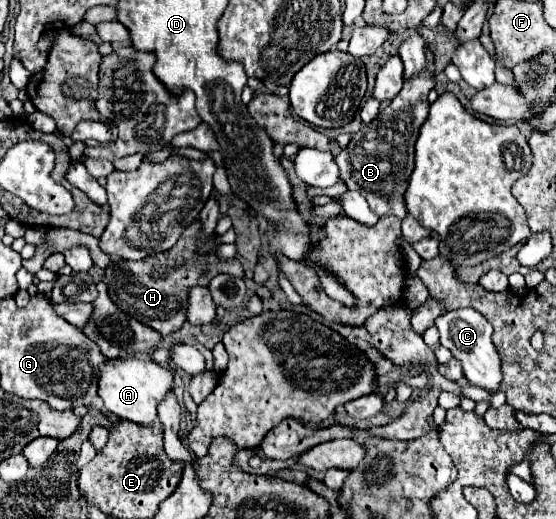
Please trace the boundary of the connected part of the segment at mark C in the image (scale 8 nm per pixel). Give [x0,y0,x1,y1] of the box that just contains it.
[436,309,502,395]

